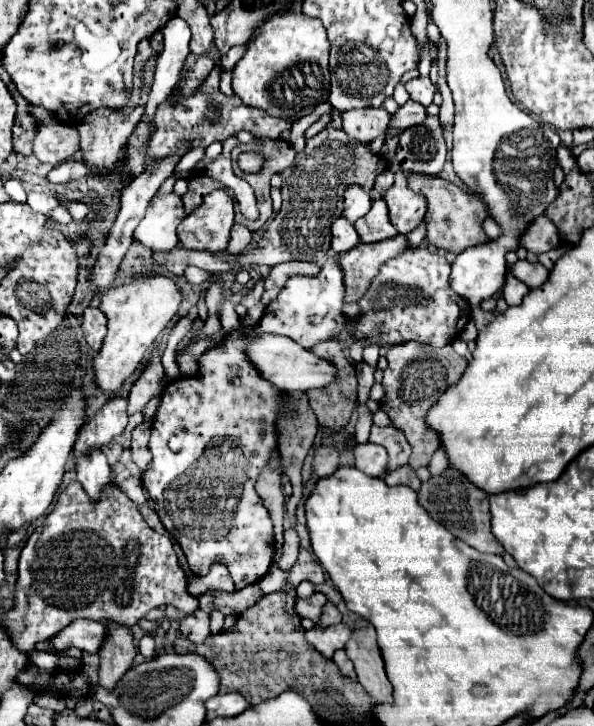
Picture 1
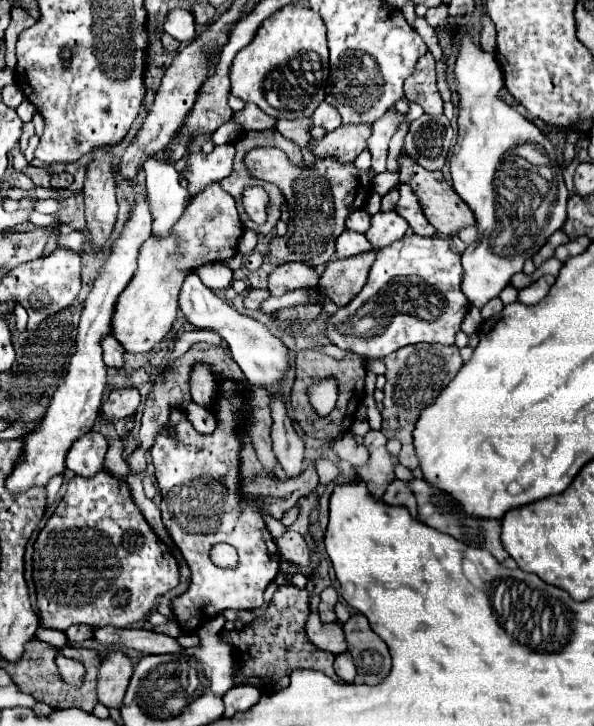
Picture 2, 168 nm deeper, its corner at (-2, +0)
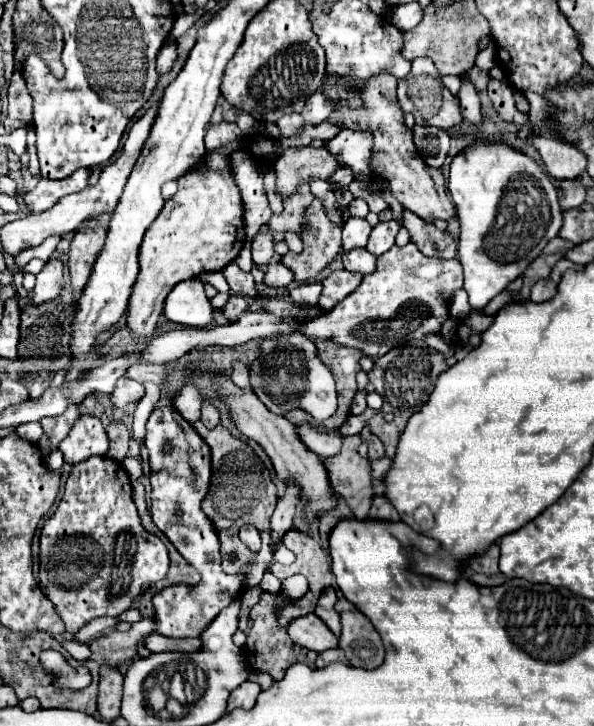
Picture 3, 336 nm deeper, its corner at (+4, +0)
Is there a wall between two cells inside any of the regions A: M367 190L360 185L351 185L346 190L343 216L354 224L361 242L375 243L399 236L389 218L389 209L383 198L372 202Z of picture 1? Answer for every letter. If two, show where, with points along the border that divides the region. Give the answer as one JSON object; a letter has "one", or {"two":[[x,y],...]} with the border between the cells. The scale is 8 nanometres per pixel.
{"A":{"two":[[372,202],[369,210],[354,224]]}}

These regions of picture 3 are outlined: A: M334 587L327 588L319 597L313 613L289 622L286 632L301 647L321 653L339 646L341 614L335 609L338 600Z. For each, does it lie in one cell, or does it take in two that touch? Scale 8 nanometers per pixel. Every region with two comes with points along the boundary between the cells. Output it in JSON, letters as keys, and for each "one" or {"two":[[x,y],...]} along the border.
{"A":{"two":[[313,613],[326,626],[339,637]]}}

